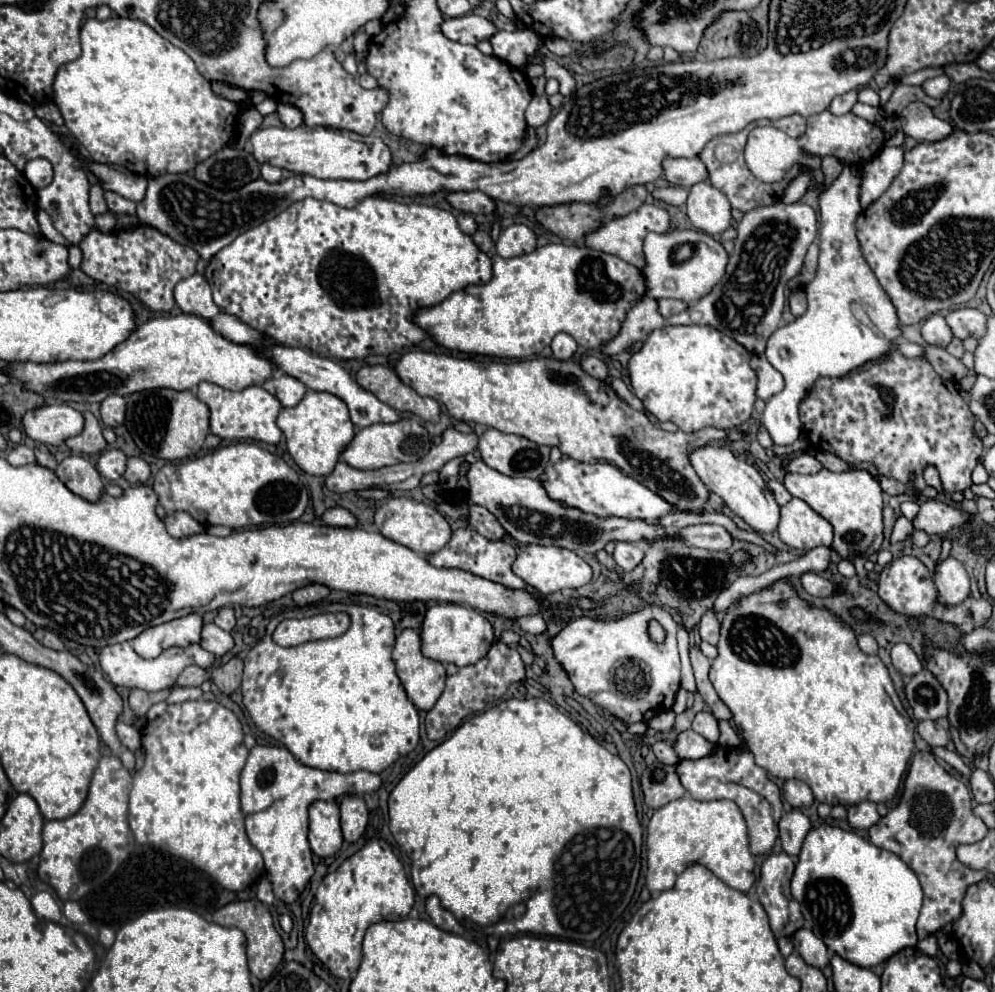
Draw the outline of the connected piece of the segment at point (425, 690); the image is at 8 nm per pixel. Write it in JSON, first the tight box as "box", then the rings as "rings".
{"box":[393,629,445,711],"rings":[[[405,629],[397,637],[397,643],[393,647],[393,661],[395,661],[395,669],[397,669],[397,675],[403,683],[407,697],[413,701],[413,705],[417,709],[429,711],[437,703],[437,699],[441,697],[441,693],[445,689],[445,667],[439,661],[427,659],[421,653],[421,637],[413,629]]]}

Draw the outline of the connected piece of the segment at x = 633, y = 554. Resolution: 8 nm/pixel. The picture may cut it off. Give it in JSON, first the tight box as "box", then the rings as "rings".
{"box":[613,541,645,571],"rings":[[[619,541],[615,545],[615,551],[613,551],[613,559],[617,561],[617,565],[623,571],[633,571],[641,563],[643,555],[645,555],[643,547],[635,545],[635,543],[629,543],[629,541]]]}

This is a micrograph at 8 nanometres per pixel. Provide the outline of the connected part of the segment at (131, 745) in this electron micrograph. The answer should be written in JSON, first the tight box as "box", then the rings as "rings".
{"box":[117,723,141,751],"rings":[[[117,723],[117,735],[119,735],[121,743],[131,751],[137,751],[141,747],[141,735],[135,727],[125,725],[125,723]]]}

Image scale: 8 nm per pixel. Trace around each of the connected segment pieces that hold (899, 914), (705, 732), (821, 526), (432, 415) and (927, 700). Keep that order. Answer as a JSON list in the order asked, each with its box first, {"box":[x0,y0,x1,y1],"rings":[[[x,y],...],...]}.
[{"box":[791,823,923,969],"rings":[[[829,823],[813,827],[803,841],[803,849],[791,879],[791,893],[801,905],[801,913],[805,917],[803,927],[817,933],[817,937],[821,937],[831,951],[847,961],[853,961],[855,965],[867,969],[875,967],[887,961],[893,953],[919,943],[915,923],[919,917],[923,891],[917,875],[899,855],[875,847],[855,831],[845,831]]]},{"box":[693,711,719,743],"rings":[[[709,711],[697,713],[697,717],[693,719],[693,731],[697,731],[699,735],[703,735],[711,743],[717,743],[717,737],[719,737],[717,719]]]},{"box":[779,499,833,551],"rings":[[[791,499],[781,507],[779,537],[793,549],[809,551],[817,545],[831,545],[833,527],[819,513],[815,513],[805,501]]]},{"box":[355,365,439,423],"rings":[[[365,365],[357,371],[355,379],[363,389],[397,411],[413,413],[429,423],[439,421],[439,403],[431,397],[421,397],[415,389],[405,385],[391,365]]]},{"box":[905,669,947,721],"rings":[[[921,669],[911,677],[911,681],[905,685],[905,697],[917,721],[939,719],[947,715],[947,693],[927,669]]]}]

